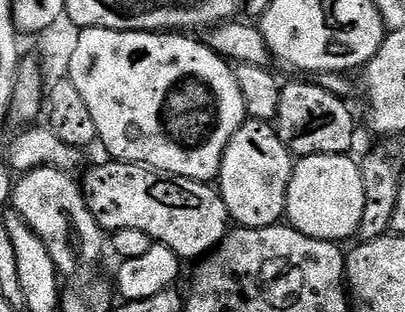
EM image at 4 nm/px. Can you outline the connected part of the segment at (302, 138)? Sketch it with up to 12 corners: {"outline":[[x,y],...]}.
{"outline":[[296,78],[274,127],[293,157],[351,153],[343,96]]}

